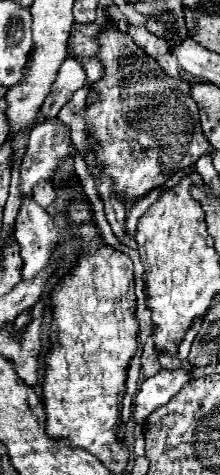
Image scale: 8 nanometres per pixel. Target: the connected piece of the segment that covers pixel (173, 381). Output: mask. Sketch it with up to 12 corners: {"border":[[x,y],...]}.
{"border":[[190,368],[160,370],[136,394],[136,422],[166,404],[190,380]]}

